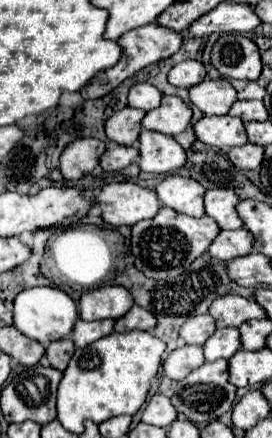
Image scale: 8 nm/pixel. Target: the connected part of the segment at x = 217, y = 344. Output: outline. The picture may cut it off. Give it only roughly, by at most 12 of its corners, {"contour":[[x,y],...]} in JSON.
{"contour":[[216,329],[204,343],[206,361],[230,359],[238,329]]}

